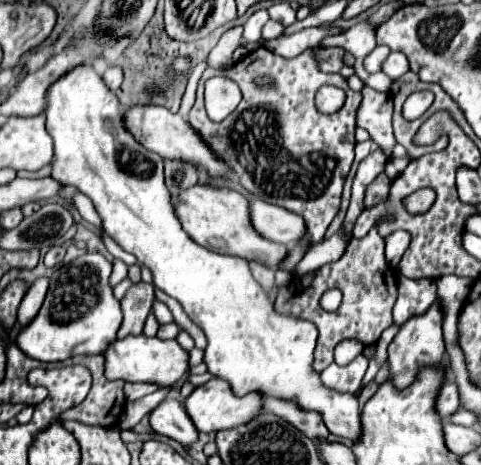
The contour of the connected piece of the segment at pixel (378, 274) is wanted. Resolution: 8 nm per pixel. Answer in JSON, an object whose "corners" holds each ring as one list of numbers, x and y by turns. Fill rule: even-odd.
{"corners":[[374,227,361,238,352,238,343,256,334,263,316,269,314,273,294,279,290,285,280,287,276,295,276,311,312,321,318,331,318,345,314,353,314,369,326,369,334,359,334,347,344,339,356,339,364,345,374,345,380,333,392,325,392,307,396,301,396,273,386,267,385,241],[326,289,340,289,342,303,336,311,324,311,320,297]]}

